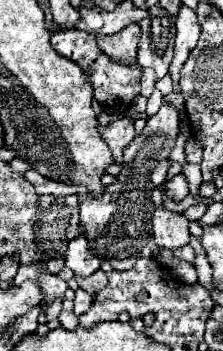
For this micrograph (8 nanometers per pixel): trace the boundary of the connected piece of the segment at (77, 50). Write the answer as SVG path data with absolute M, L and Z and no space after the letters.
M72 29L72 31L56 31L52 33L52 47L66 59L72 59L74 63L78 63L88 75L90 75L90 81L94 85L94 97L96 101L100 101L103 105L110 105L110 109L118 110L118 113L123 113L130 108L132 99L140 93L140 67L134 65L134 67L126 67L122 63L112 63L108 59L108 55L104 55L98 45L96 45L96 39L92 33L86 33L86 31L78 31L78 29Z

